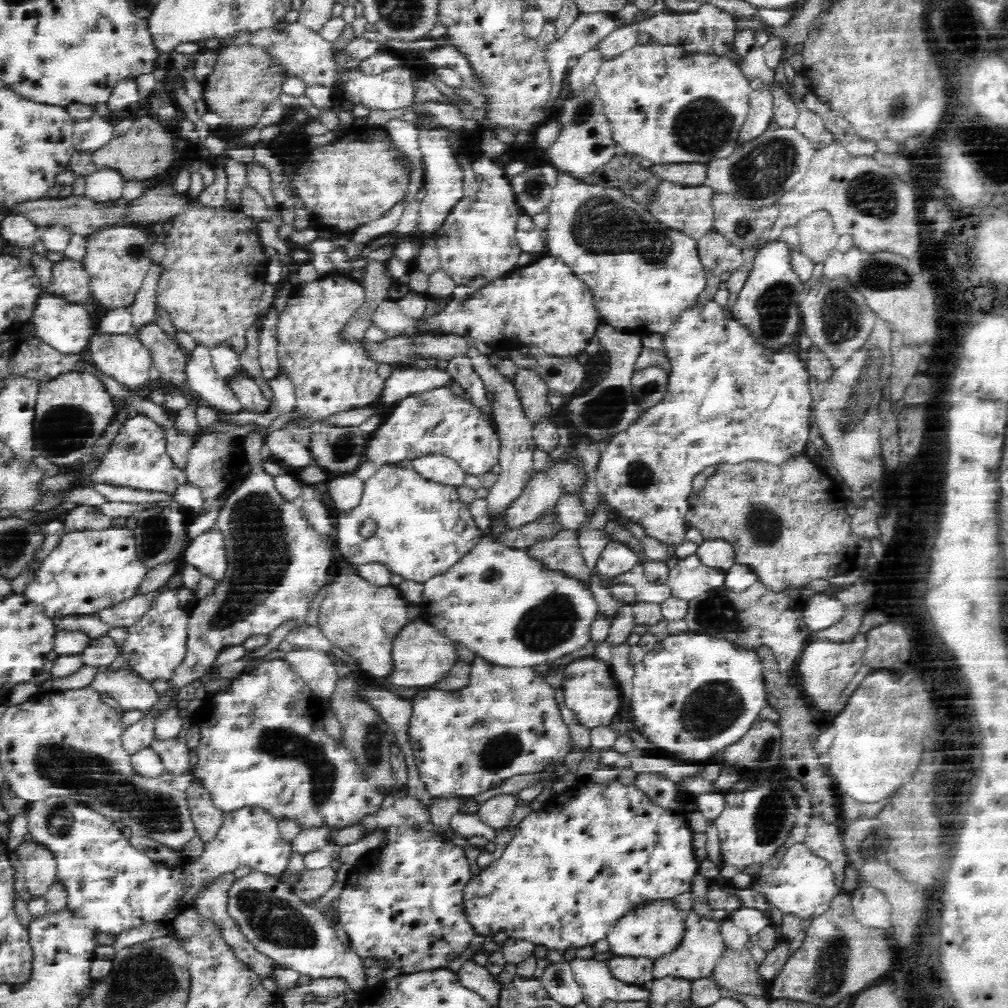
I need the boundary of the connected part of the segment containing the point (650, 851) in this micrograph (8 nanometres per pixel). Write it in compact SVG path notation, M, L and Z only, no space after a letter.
M589 779L573 785L562 794L554 794L545 802L538 811L531 811L513 832L512 840L507 844L502 857L496 861L489 862L476 876L464 885L462 905L463 915L467 923L472 927L473 934L493 937L495 934L503 934L508 940L525 940L536 946L543 946L547 950L558 950L564 952L568 948L584 948L594 946L598 940L606 939L611 928L636 908L644 907L648 903L658 900L672 900L680 894L693 894L693 880L697 875L699 862L695 859L693 847L693 835L687 824L686 815L673 814L667 808L649 800L649 797L639 790L633 783L630 786L622 782L613 781L610 784L596 784Z

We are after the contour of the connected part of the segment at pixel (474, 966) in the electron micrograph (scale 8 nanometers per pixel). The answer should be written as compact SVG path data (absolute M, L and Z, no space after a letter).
M469 959L462 964L456 973L460 983L466 988L478 993L485 1001L496 1006L501 984L495 976L489 973L485 966L481 966L472 959Z

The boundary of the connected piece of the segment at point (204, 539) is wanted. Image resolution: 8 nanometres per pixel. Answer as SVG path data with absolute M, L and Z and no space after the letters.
M216 526L190 540L183 554L182 563L191 564L203 575L217 581L224 576L227 569L226 550L223 534Z

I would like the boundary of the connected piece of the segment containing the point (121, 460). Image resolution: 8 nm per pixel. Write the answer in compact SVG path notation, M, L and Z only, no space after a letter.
M142 414L131 416L125 422L110 445L108 454L102 458L100 466L90 474L89 484L110 484L124 486L144 492L174 494L176 488L187 483L185 469L176 466L168 454L164 431Z

